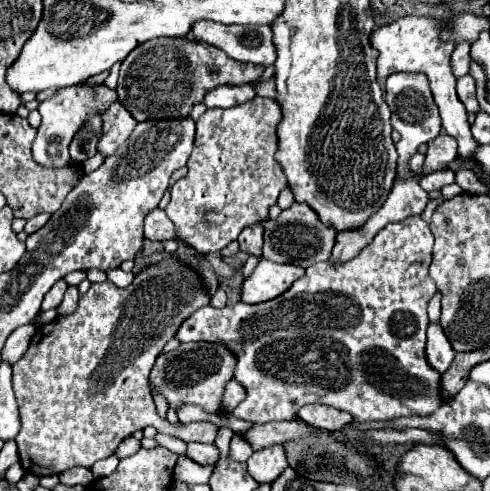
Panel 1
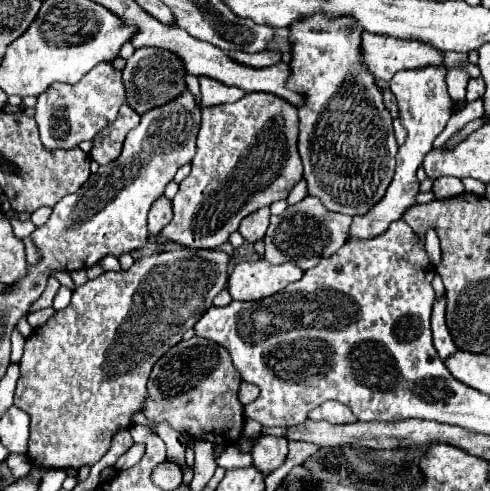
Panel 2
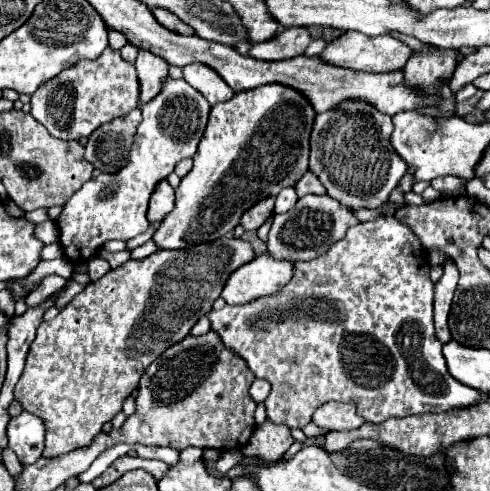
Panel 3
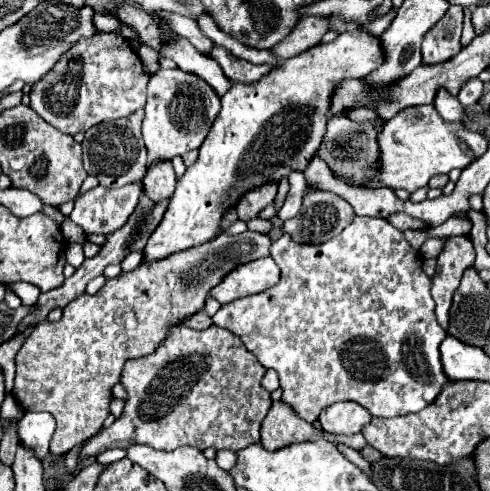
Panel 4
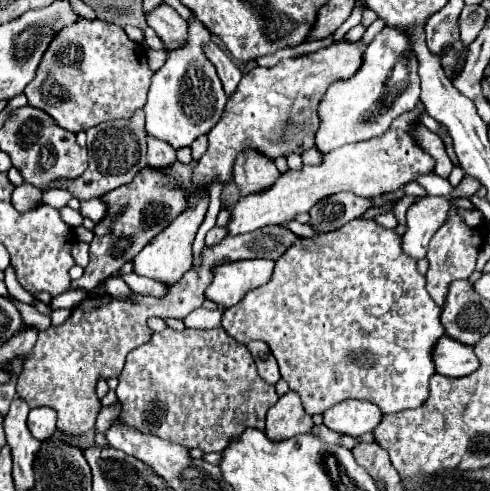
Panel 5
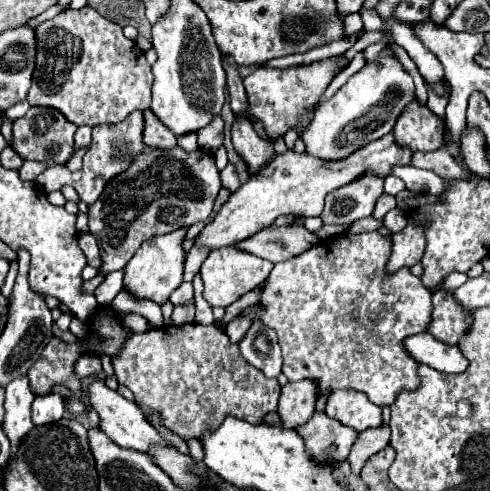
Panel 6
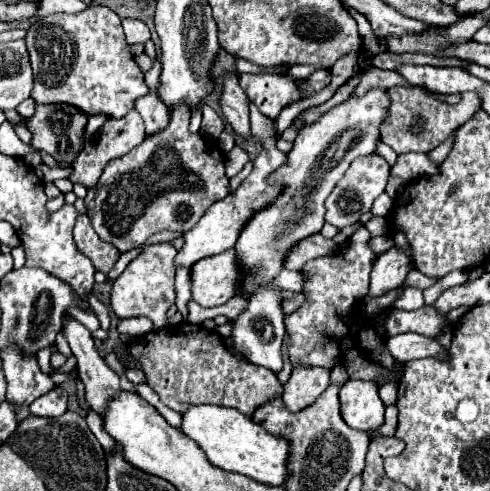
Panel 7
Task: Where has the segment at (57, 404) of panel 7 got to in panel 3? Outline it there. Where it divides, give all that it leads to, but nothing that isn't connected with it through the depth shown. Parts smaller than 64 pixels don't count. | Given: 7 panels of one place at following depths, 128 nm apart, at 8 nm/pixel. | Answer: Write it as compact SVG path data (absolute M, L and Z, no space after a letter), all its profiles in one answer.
M20 412L18 416L10 418L6 434L8 434L8 446L16 452L18 460L24 466L34 464L42 456L44 422L38 416Z

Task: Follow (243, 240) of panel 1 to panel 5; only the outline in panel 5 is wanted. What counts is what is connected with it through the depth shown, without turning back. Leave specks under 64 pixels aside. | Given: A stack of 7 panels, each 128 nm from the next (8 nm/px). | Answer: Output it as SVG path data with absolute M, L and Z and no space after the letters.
M242 152L236 160L234 182L240 196L250 196L268 190L280 176L278 168L266 156L256 156L256 152Z

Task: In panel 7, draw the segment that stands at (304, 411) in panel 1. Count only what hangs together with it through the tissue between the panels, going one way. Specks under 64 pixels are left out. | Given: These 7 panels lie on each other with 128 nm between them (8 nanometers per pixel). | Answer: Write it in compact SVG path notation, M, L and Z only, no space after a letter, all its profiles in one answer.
M348 380L340 388L340 414L354 430L374 430L384 424L384 404L374 382Z

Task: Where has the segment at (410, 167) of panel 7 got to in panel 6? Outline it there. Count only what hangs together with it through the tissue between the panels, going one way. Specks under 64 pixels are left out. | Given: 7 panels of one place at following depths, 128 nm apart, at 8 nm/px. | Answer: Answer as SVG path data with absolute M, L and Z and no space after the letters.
M440 148L436 152L416 152L414 158L412 158L412 164L418 166L418 168L426 168L426 170L432 170L436 172L438 176L444 176L444 178L460 178L460 176L470 176L464 168L460 168L452 156Z

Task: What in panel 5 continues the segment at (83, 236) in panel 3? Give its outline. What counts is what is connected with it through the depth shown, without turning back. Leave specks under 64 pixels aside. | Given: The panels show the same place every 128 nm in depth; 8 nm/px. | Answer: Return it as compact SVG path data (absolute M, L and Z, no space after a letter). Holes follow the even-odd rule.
M196 18L188 22L188 26L188 44L180 48L180 52L168 52L166 64L152 76L148 102L144 106L146 132L168 142L174 150L190 146L198 136L208 134L216 126L216 120L220 120L226 106L226 94L216 68L212 68L212 62L206 60L200 48L204 40L210 40L210 32ZM92 198L92 200L82 200L80 202L80 214L84 218L90 218L94 224L98 224L106 216L106 204L102 198Z

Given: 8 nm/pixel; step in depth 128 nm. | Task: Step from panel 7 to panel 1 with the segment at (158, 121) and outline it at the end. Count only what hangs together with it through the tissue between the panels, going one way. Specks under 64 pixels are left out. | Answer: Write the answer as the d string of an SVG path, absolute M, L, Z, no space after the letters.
M156 208L146 216L144 238L148 238L148 240L172 240L172 238L176 238L174 224L168 220L164 210Z

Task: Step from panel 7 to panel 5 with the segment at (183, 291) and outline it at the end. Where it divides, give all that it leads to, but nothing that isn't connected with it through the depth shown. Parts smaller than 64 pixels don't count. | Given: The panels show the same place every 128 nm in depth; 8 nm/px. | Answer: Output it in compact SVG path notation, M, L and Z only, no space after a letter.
M214 226L214 228L206 234L206 246L212 246L212 244L220 242L224 236L228 236L228 228L226 228L226 226Z

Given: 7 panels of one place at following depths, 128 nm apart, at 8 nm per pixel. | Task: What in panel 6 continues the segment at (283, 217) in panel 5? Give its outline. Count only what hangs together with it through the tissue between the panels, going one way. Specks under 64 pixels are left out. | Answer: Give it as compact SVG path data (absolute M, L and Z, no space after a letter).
M392 132L376 142L368 142L366 146L358 148L356 152L352 152L342 160L322 160L298 152L274 154L272 164L262 168L256 176L250 176L248 182L242 184L228 198L228 202L220 208L216 218L200 232L196 244L204 244L216 250L246 240L248 236L260 232L280 216L302 216L302 218L320 216L328 192L342 188L368 172L386 178L392 174L394 166L410 166L410 162L412 162L412 150L398 146Z

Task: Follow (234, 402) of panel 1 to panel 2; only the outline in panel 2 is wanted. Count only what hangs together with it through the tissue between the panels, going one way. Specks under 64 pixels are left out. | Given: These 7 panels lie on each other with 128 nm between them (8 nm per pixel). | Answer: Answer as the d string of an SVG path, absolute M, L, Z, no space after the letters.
M242 382L240 384L240 390L238 390L238 400L242 404L250 404L252 400L256 400L256 394L258 394L258 388L254 384L248 384L248 382Z

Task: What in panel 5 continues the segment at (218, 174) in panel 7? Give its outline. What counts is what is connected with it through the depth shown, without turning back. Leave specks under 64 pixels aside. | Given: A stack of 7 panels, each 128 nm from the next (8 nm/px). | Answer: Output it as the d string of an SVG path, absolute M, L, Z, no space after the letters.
M178 162L164 172L144 168L144 172L138 172L130 184L108 192L104 196L104 200L108 200L108 216L96 224L94 240L90 242L90 262L84 268L82 278L70 282L70 288L80 288L90 294L104 278L118 274L126 262L130 262L156 234L160 234L164 226L186 208L186 196L192 190L190 180L194 166L196 162L188 166Z

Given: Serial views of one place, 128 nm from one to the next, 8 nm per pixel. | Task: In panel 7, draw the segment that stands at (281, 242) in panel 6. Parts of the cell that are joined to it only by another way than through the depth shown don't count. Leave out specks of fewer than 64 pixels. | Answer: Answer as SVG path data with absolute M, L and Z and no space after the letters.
M312 234L292 246L292 250L284 258L284 268L300 270L300 264L306 264L312 258L328 256L338 246L332 240L326 240L322 234Z

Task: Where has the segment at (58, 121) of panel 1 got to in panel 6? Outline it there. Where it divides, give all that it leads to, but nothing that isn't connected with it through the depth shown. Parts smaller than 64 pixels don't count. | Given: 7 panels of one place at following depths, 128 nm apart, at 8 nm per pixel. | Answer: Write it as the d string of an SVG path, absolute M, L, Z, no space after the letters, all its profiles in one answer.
M94 8L66 10L56 18L42 22L36 28L38 54L34 80L28 90L28 102L32 106L48 106L66 116L68 122L76 126L98 126L122 122L134 110L150 108L150 88L152 88L152 68L138 50L136 42L122 34L122 26L106 20Z

